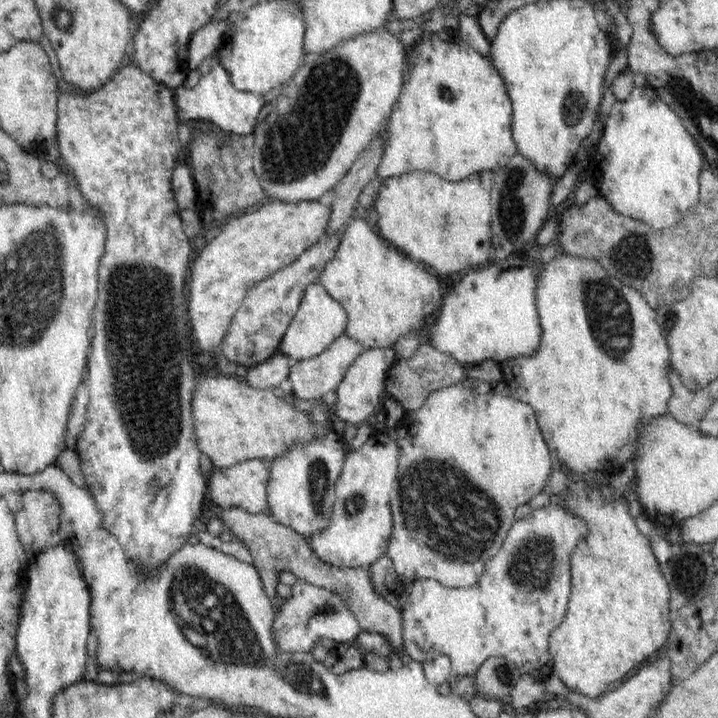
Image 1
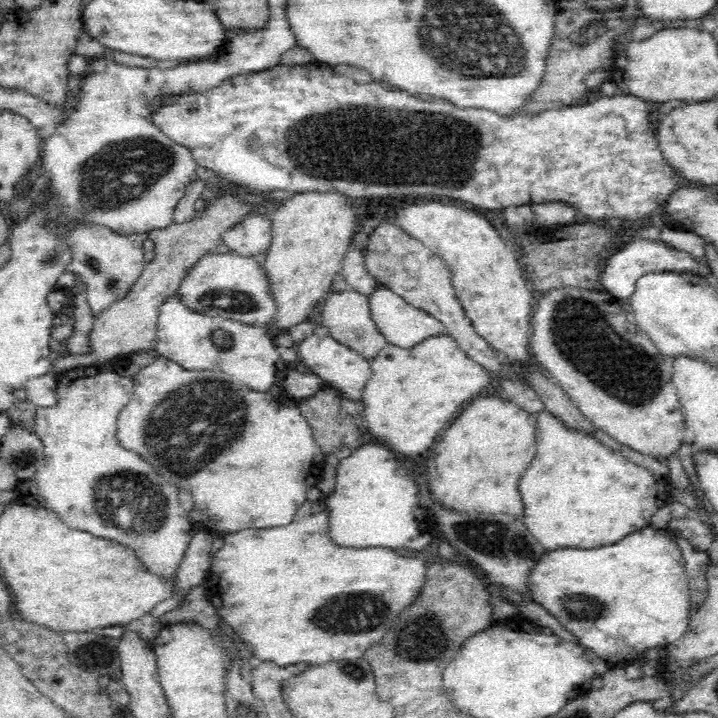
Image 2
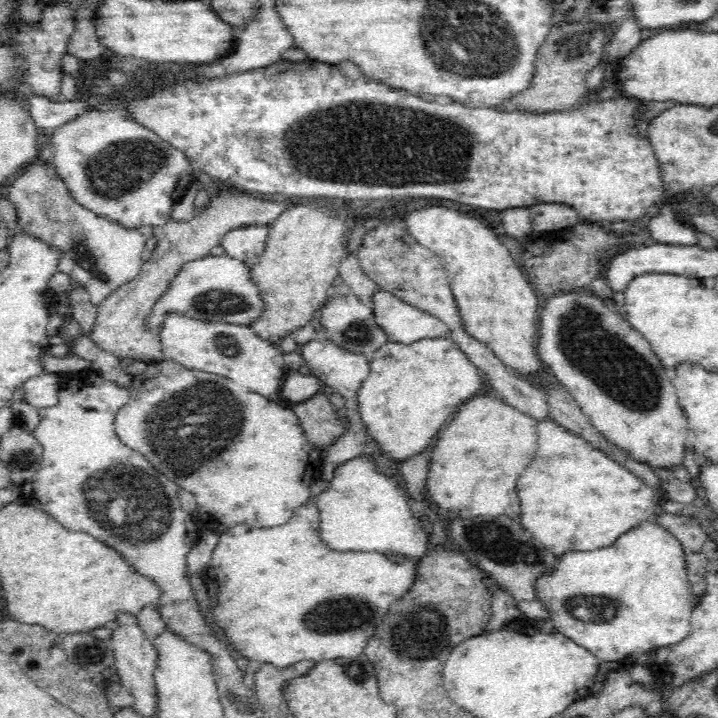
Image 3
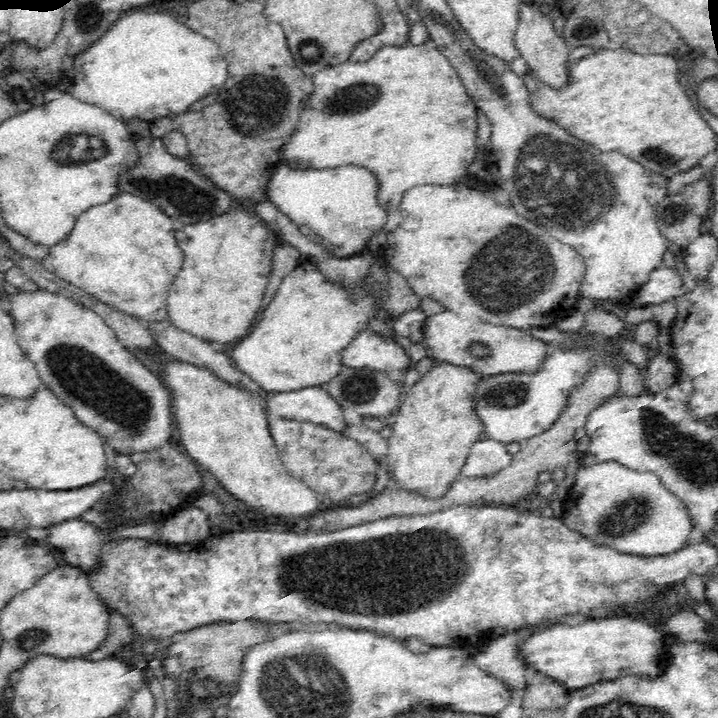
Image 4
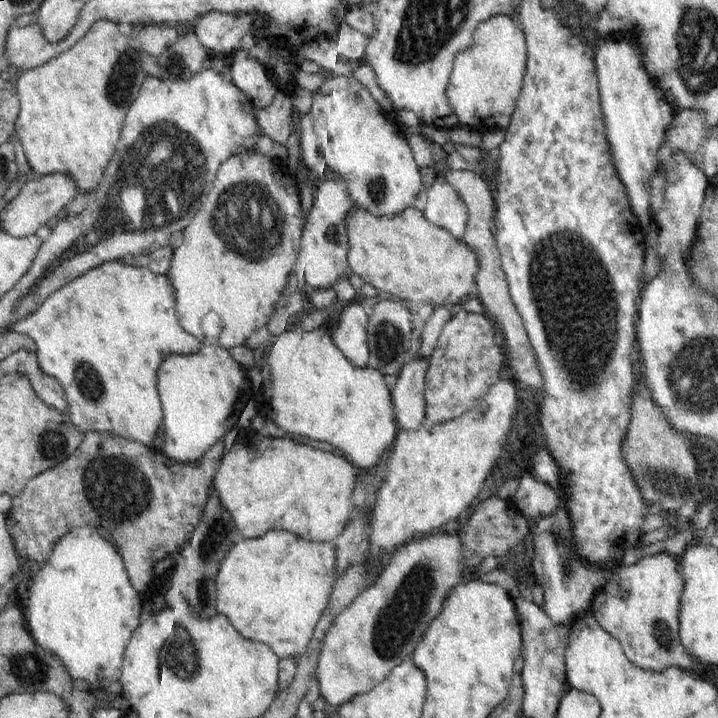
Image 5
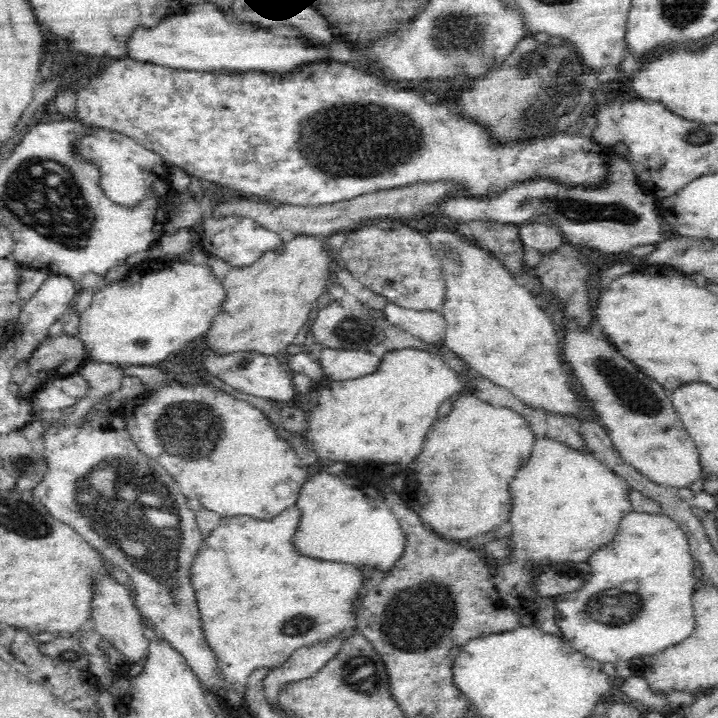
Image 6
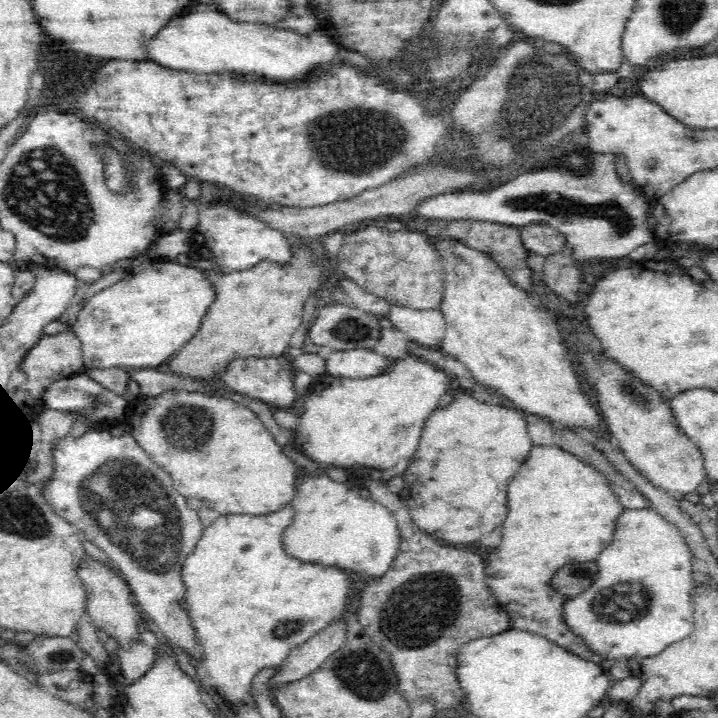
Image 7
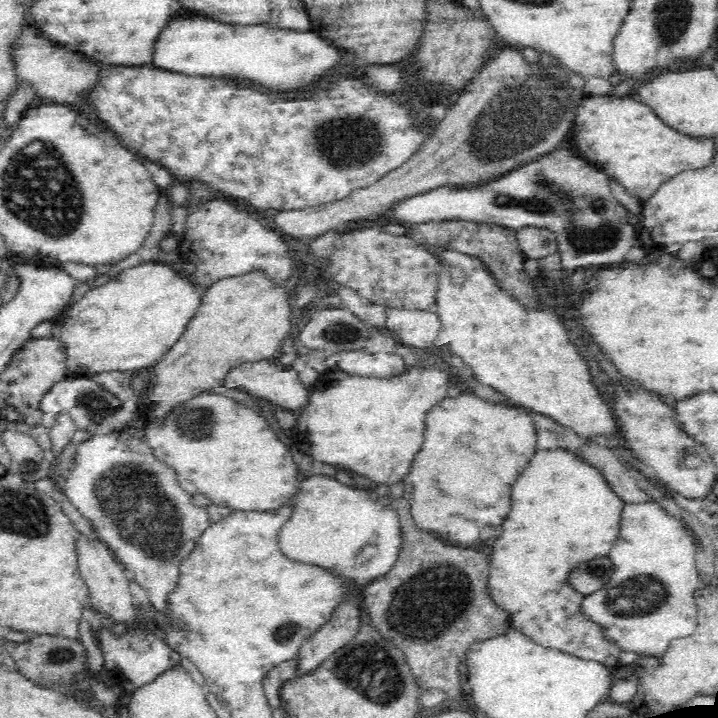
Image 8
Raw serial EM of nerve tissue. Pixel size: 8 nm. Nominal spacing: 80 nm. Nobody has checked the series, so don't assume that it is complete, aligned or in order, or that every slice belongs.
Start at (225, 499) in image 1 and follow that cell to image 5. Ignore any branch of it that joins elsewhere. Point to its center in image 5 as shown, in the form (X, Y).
(446, 209)

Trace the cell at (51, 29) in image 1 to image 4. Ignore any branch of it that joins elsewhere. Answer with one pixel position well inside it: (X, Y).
(62, 614)

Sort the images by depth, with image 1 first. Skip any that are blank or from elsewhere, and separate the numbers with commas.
1, 2, 3, 4, 5, 6, 7, 8

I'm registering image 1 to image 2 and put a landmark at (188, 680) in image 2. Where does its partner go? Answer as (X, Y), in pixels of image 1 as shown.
(701, 482)

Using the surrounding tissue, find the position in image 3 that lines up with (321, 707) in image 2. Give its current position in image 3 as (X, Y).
(321, 707)

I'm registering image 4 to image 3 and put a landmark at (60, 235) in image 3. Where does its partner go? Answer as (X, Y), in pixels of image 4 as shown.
(678, 437)

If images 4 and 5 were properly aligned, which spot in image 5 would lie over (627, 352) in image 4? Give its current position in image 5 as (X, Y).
(319, 97)

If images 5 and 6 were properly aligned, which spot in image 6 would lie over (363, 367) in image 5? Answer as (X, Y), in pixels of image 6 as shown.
(375, 361)

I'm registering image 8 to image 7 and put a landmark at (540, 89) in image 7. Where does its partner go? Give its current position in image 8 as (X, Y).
(533, 91)

